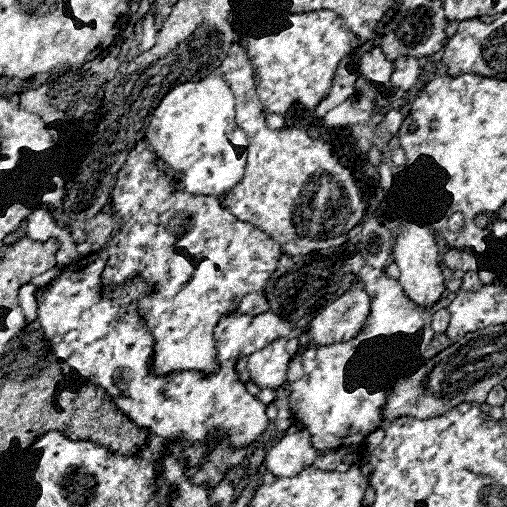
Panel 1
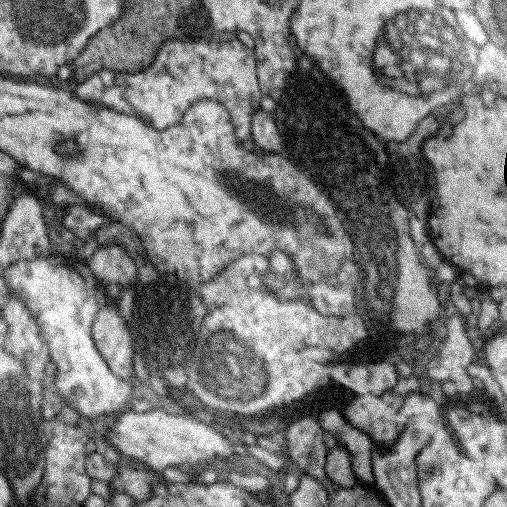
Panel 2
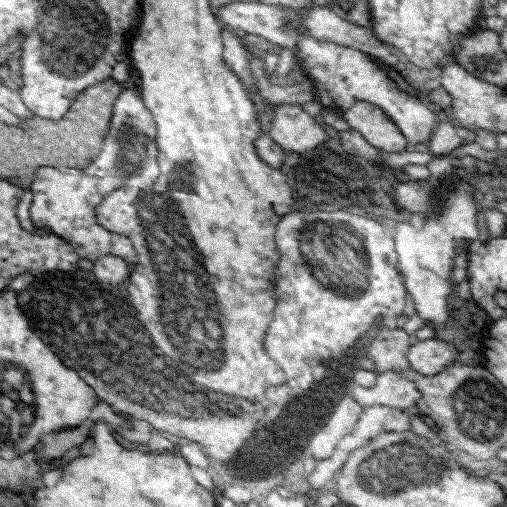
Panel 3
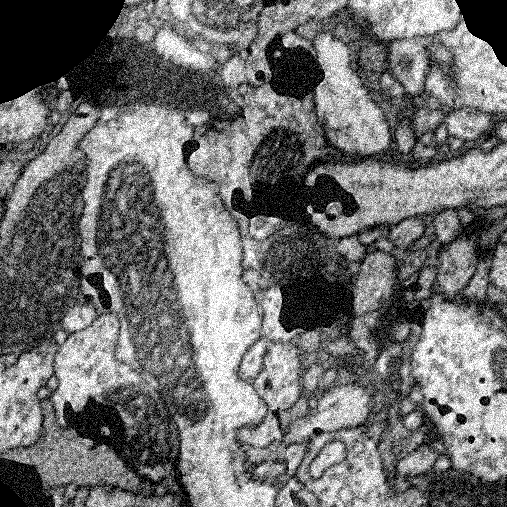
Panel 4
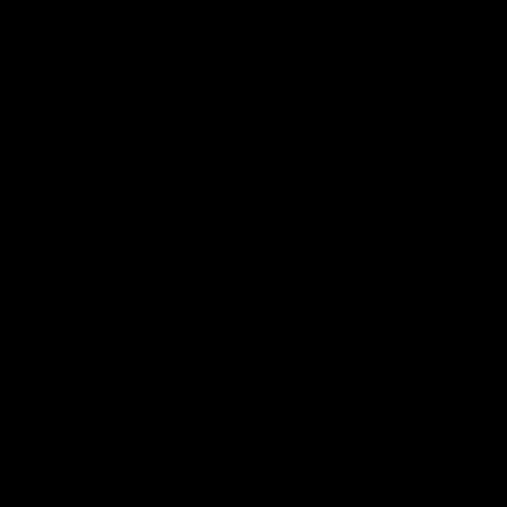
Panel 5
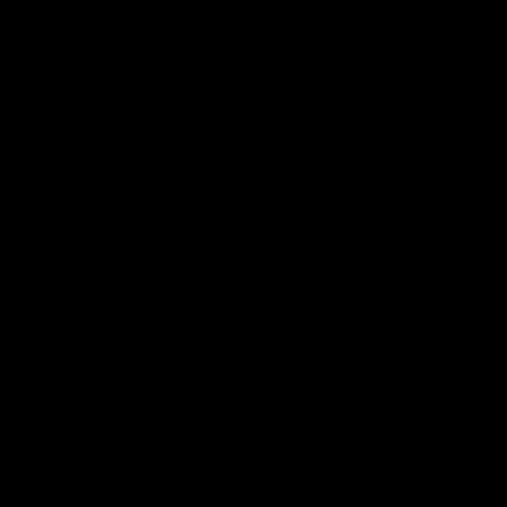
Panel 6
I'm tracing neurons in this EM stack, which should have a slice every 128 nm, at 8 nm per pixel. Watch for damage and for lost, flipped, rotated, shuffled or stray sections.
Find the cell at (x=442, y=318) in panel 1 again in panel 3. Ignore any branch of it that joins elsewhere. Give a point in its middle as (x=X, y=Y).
(x=440, y=97)

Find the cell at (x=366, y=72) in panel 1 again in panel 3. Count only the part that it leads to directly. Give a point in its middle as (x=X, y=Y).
(x=390, y=390)

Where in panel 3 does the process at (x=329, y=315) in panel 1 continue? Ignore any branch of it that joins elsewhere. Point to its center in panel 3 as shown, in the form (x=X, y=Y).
(x=380, y=130)

